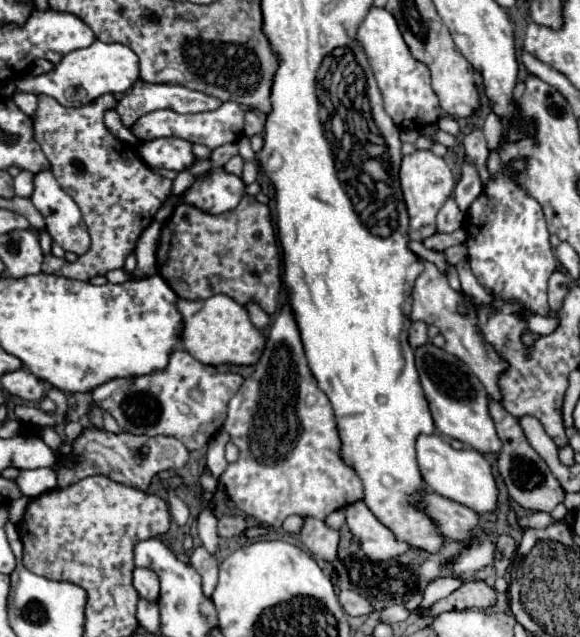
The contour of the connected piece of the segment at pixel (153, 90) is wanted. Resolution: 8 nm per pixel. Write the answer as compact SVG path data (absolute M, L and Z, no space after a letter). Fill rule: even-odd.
M137 81L119 101L117 111L127 127L131 127L141 115L155 109L173 109L177 113L201 113L213 111L221 105L217 97L205 95L201 91L187 89L183 85L151 85Z

